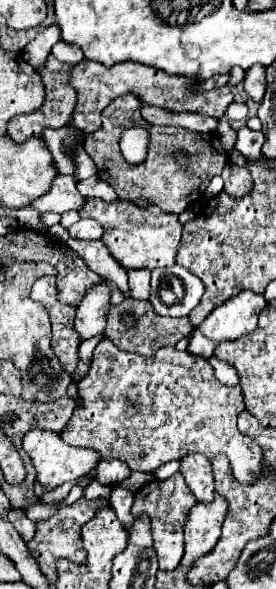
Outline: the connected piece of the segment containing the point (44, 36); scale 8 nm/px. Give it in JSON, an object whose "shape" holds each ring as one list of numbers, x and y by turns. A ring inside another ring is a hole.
{"shape":[[50,25,44,29,44,33,40,33,24,51,22,51,22,57,26,63,30,63,34,69,40,69,44,67,46,63,46,57,50,55,50,49,54,43,58,43,60,39,60,29]]}

